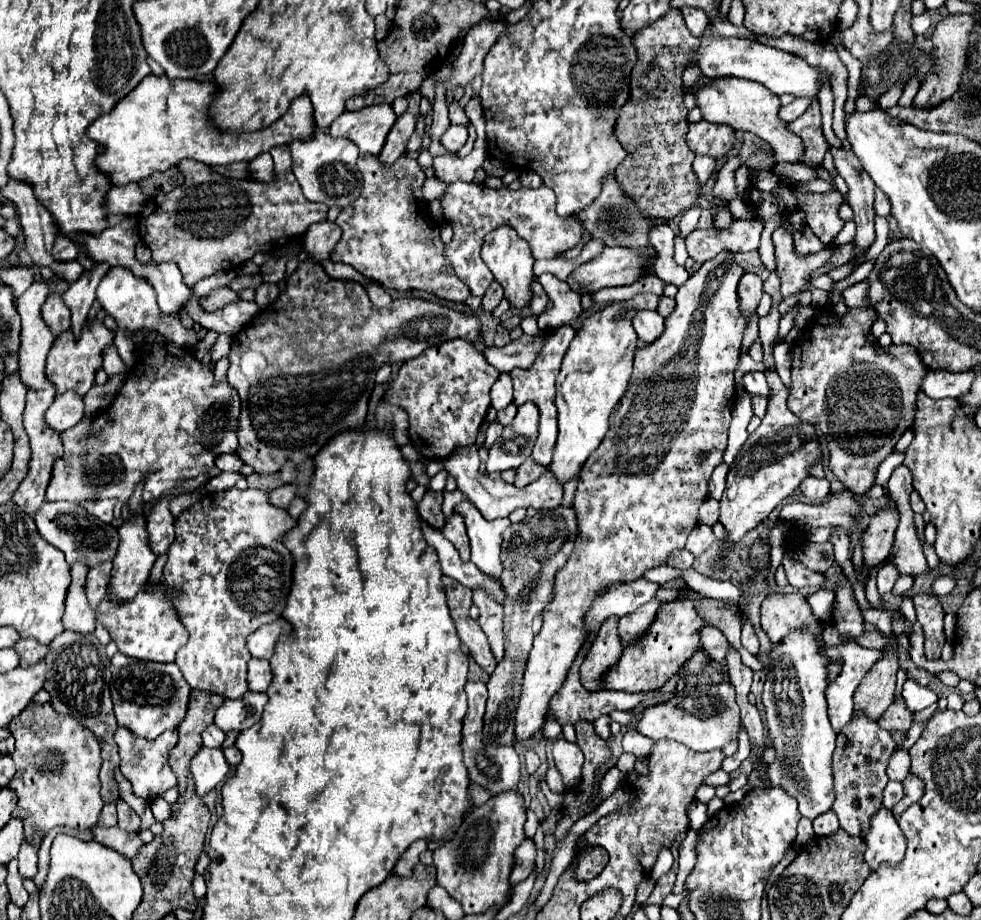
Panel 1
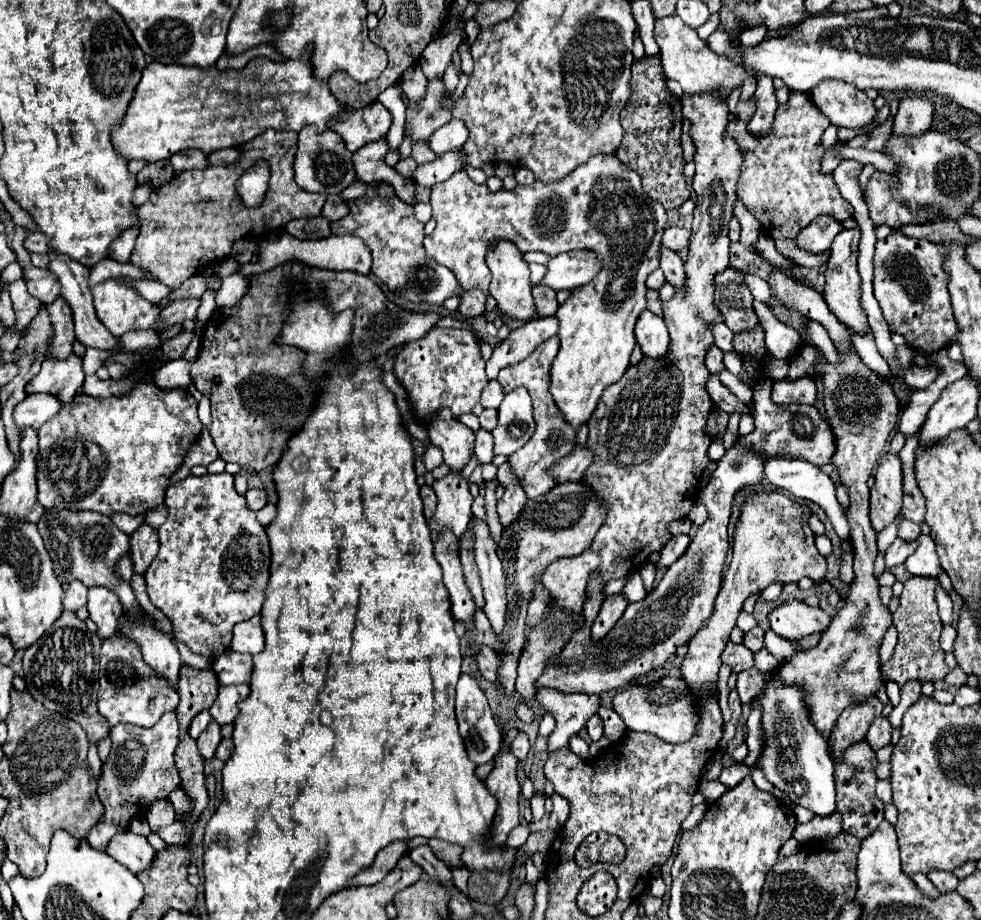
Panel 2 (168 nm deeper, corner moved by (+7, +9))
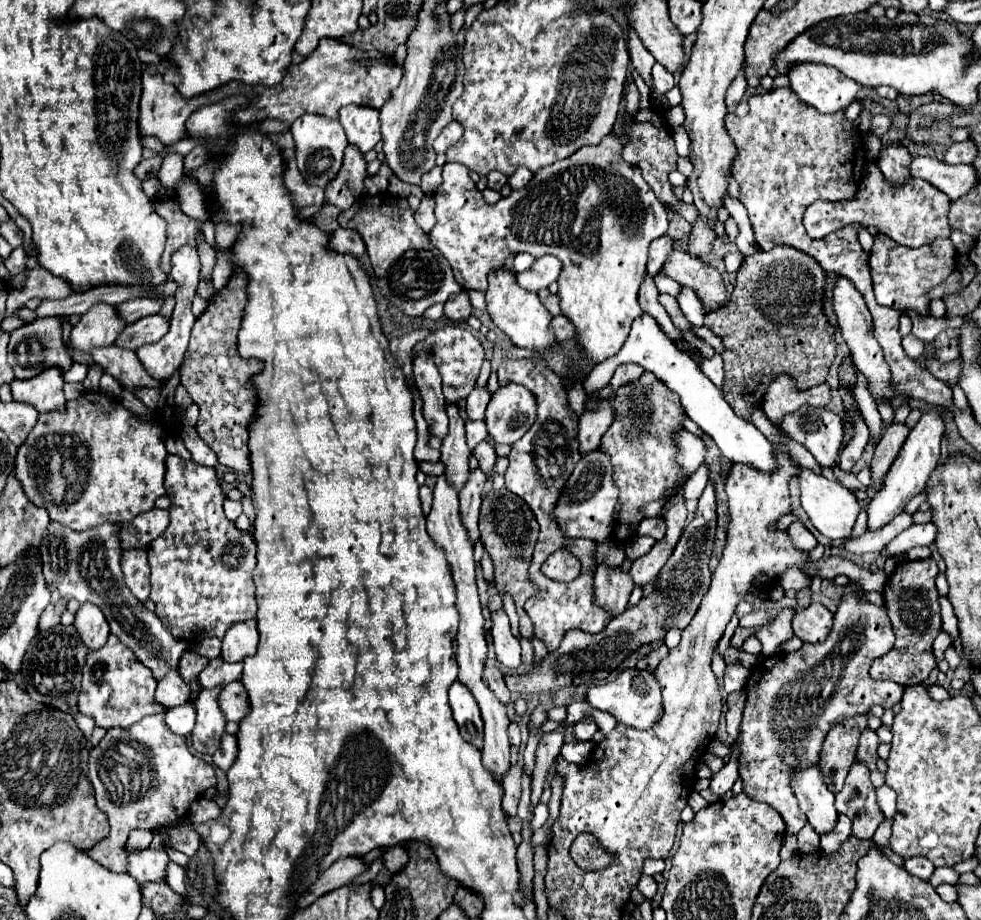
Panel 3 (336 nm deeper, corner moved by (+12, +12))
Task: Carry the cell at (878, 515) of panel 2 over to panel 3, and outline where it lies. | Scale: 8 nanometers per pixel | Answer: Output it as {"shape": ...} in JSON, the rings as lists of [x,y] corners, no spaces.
{"shape":[[[891,422],[885,436],[875,448],[875,458],[871,462],[871,472],[873,472],[873,482],[883,482],[887,470],[891,468],[895,456],[899,454],[899,448],[903,446],[905,438],[909,436],[909,428],[899,422]]]}

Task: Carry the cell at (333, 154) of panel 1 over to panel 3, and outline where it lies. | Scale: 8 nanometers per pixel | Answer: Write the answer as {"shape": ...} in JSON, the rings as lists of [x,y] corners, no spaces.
{"shape":[[[305,114],[291,124],[291,134],[295,140],[295,156],[297,156],[299,172],[309,184],[325,188],[337,176],[343,162],[343,152],[349,144],[343,126],[339,124],[339,120],[327,120],[325,116]]]}

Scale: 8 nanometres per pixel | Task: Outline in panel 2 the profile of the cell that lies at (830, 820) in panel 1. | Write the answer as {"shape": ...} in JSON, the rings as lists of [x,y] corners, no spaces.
{"shape":[[[834,811],[832,815],[826,815],[824,819],[814,815],[812,821],[798,825],[794,829],[794,839],[798,839],[800,843],[812,841],[812,839],[834,839],[840,831],[842,831],[842,819],[840,819],[840,813]]]}

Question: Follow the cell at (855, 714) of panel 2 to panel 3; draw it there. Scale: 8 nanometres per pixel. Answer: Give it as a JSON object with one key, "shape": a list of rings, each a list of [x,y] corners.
{"shape":[[[853,716],[839,722],[827,734],[819,756],[819,770],[827,788],[837,794],[843,788],[847,772],[855,762],[859,734],[867,728],[867,716]]]}

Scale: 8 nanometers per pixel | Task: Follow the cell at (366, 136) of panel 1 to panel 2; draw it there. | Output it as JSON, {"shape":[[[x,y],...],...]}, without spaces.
{"shape":[[[374,101],[360,109],[348,109],[328,121],[328,129],[342,135],[348,151],[358,151],[370,141],[376,141],[388,133],[392,125],[390,111]]]}

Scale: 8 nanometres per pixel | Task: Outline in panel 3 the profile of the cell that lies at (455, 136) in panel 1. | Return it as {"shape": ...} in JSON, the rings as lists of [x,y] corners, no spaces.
{"shape":[[[449,122],[449,124],[443,128],[443,132],[439,134],[439,138],[433,142],[435,152],[437,152],[437,154],[447,152],[447,148],[453,146],[461,136],[463,136],[463,128],[461,128],[461,124],[459,124],[459,122]]]}

